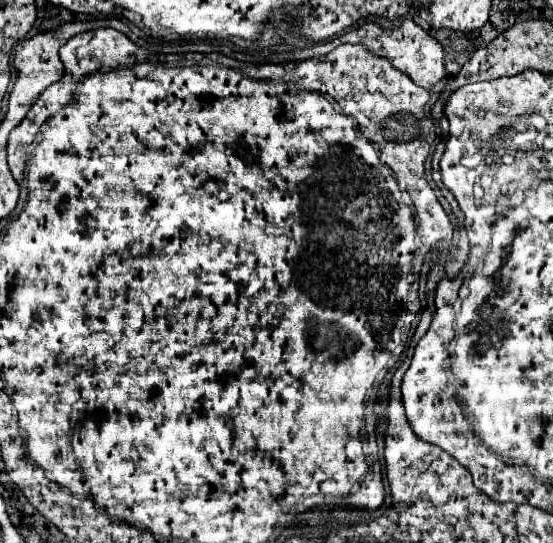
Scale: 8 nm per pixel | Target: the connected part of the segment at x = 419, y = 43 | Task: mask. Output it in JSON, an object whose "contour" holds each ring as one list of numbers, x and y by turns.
{"contour":[[405,19,405,21,401,21,401,25,391,27,391,29,383,29,377,23,365,23,365,25,357,27,357,29,355,27,353,29,347,29,347,31,331,37,331,39,321,41,321,49,309,49,307,51,307,57,311,57,311,55,325,55,325,53,333,51,337,45,347,43,347,37,345,35,349,31,351,31,351,39,353,41,363,43,373,53,377,53,379,57,389,59,399,71,407,73,417,85,421,85,425,89,431,89,433,85,437,85,447,75,447,71,445,71,445,49,443,49,443,45,435,37,431,37,423,27,419,27,413,19]]}

